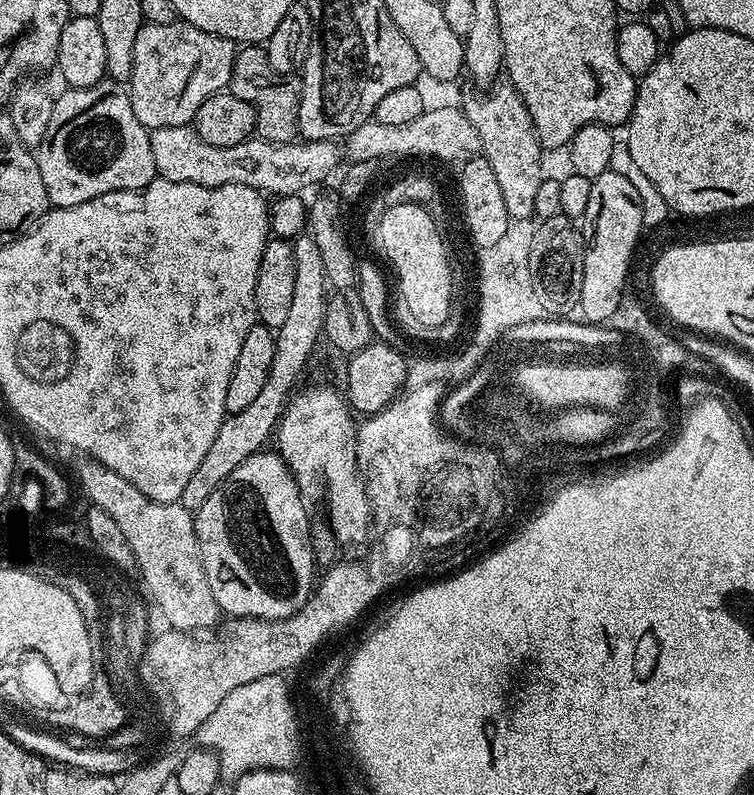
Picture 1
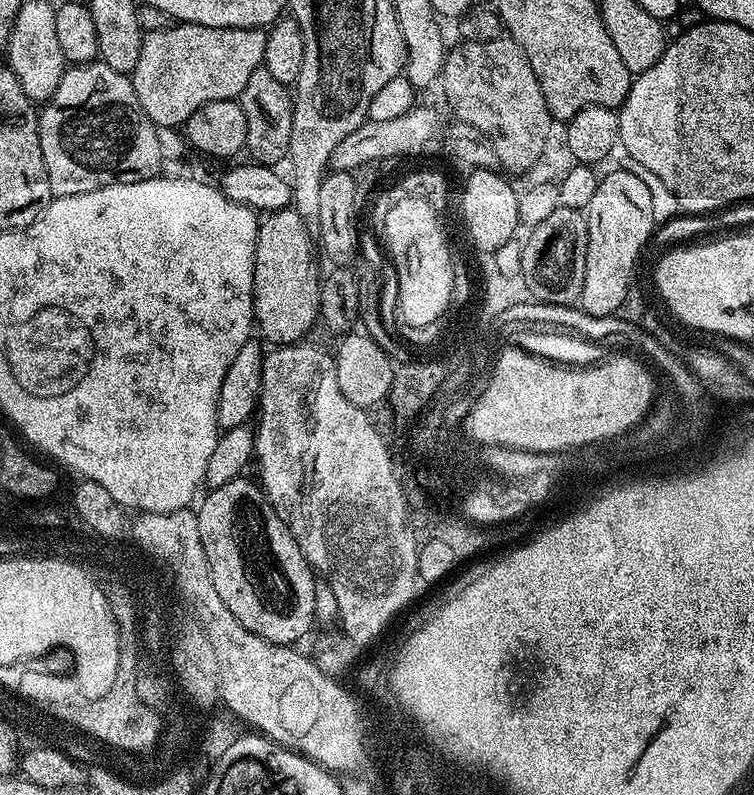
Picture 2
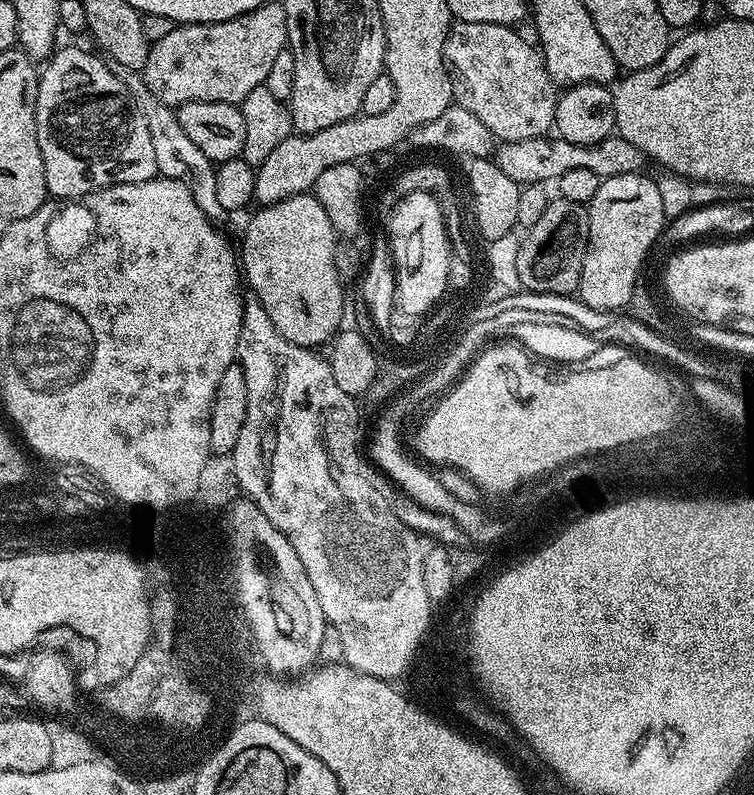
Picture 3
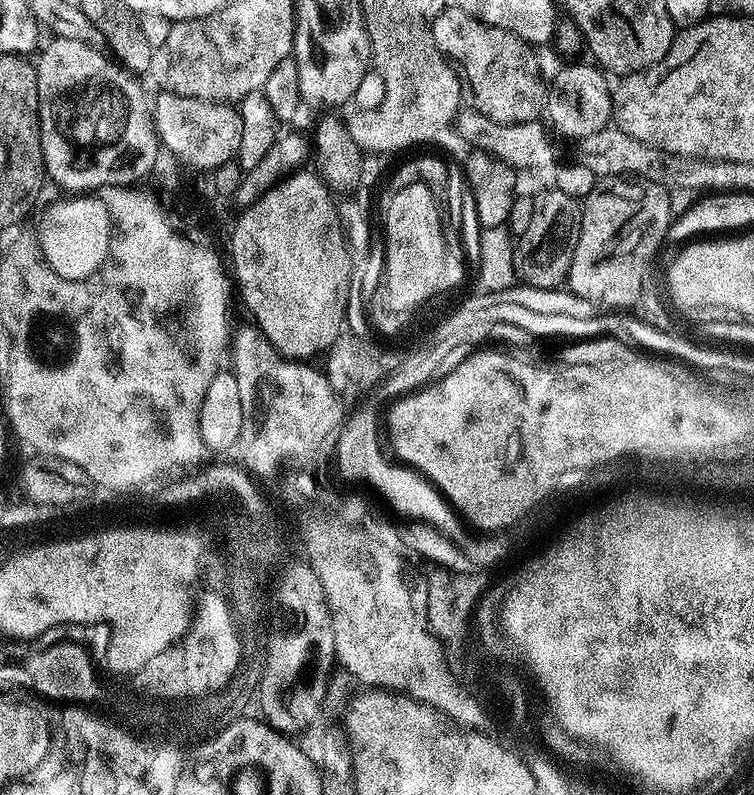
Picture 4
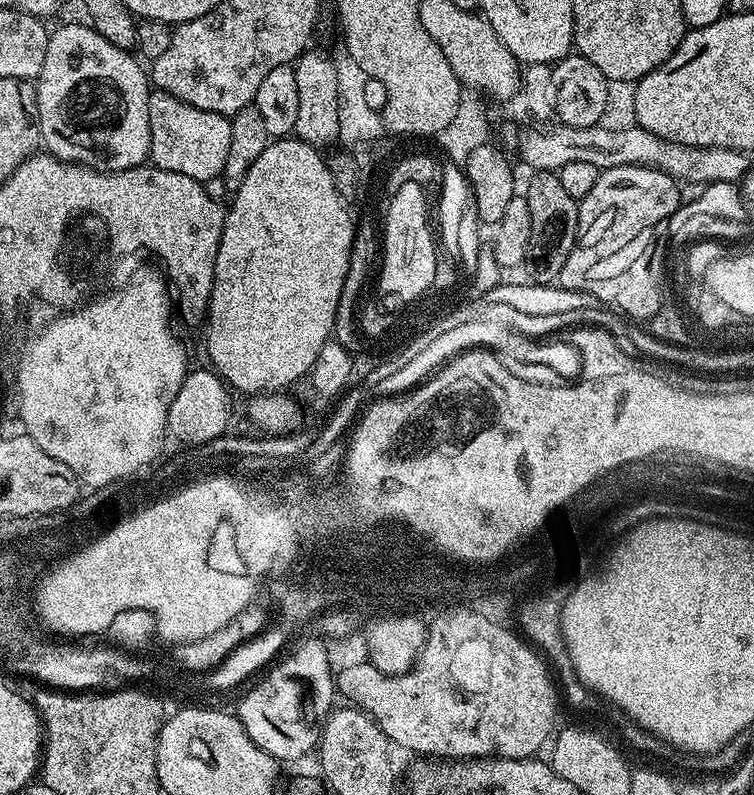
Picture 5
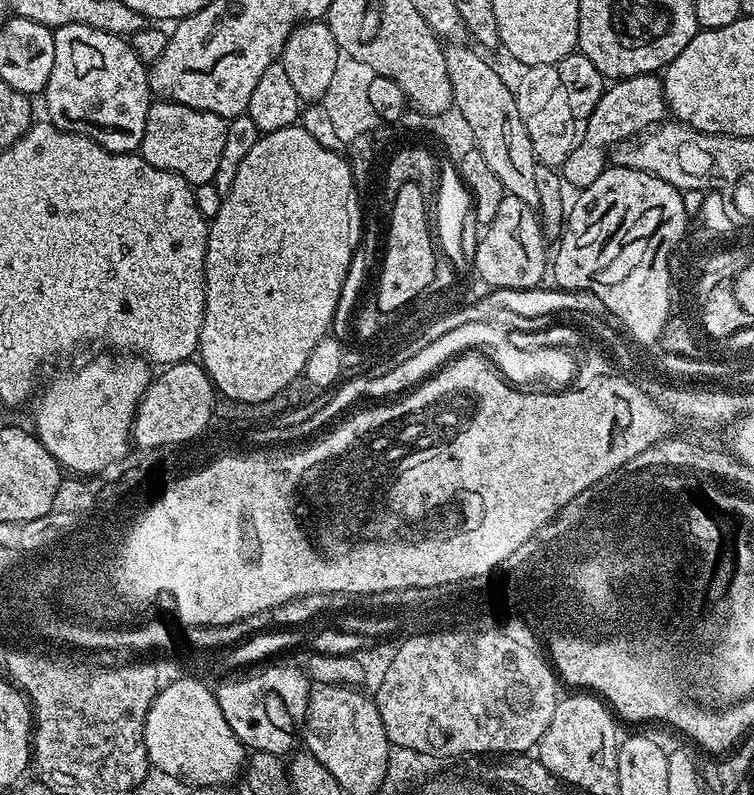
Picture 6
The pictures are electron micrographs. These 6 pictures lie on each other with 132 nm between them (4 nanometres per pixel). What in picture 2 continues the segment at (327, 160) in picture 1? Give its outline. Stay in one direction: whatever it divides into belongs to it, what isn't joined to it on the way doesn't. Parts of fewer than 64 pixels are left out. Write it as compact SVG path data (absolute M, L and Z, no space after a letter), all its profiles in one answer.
M417 106L411 108L402 118L390 122L374 122L367 119L354 134L346 134L338 146L334 146L330 164L337 172L354 173L363 163L378 160L384 162L387 156L408 156L411 152L420 152L440 132L440 116L432 108Z

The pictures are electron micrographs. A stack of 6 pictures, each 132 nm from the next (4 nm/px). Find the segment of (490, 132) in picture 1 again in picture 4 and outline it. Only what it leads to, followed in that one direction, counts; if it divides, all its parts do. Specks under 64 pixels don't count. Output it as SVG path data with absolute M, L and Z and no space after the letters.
M445 6L430 23L434 42L455 70L463 103L471 111L503 124L526 122L541 115L546 104L546 81L539 74L533 45L455 6Z

